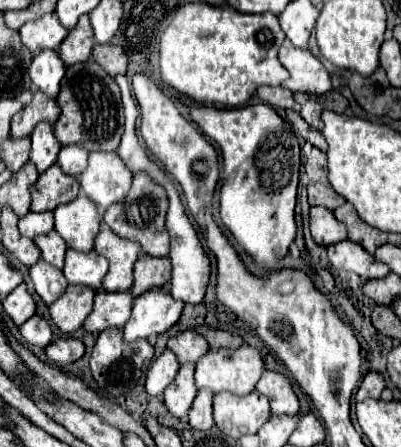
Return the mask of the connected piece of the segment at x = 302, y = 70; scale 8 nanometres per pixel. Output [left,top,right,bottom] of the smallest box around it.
[278,40,332,96]

